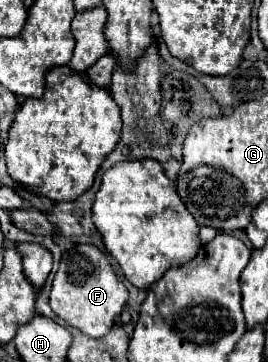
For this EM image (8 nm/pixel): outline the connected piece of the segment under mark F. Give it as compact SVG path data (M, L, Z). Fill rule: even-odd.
M75 245L63 253L59 271L53 279L49 303L53 313L67 325L79 329L87 337L103 337L115 325L115 319L127 305L127 299L127 287L117 279L109 259L95 245Z

